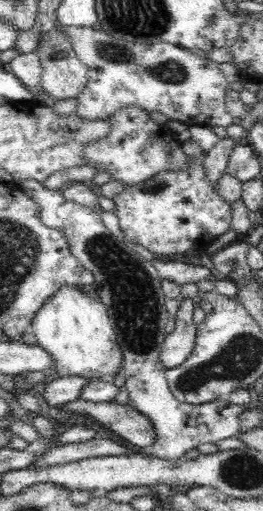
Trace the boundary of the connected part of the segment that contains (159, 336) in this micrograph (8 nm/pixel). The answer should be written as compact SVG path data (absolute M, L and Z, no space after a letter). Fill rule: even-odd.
M22 180L17 186L24 191L34 202L40 205L40 221L50 228L58 228L64 235L70 252L94 275L94 285L97 288L98 298L105 304L109 312L111 325L115 328L117 341L122 351L121 374L125 376L124 388L128 390L129 402L138 412L146 415L156 433L156 442L140 454L153 456L154 458L165 458L166 460L182 460L186 452L200 444L208 444L230 438L238 434L240 428L240 414L247 408L239 404L232 403L228 399L216 399L202 405L188 404L180 402L170 390L167 383L167 368L160 362L160 354L163 347L165 327L172 321L173 316L168 313L164 302L166 301L161 279L157 268L146 258L143 258L132 245L125 244L118 240L112 232L104 225L98 211L87 206L76 204L71 200L66 200L60 190L51 190L36 180Z

